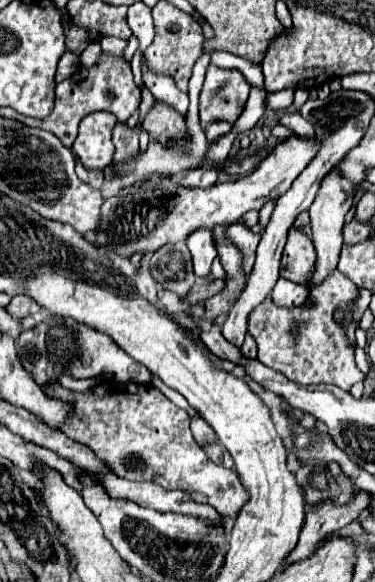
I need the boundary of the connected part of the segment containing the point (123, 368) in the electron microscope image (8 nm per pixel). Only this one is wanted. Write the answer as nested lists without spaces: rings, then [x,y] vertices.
[[[51,315],[47,321],[35,325],[33,329],[21,331],[17,339],[17,357],[21,359],[21,365],[25,365],[25,371],[35,375],[35,381],[39,385],[45,385],[47,381],[57,381],[63,371],[71,373],[75,379],[113,373],[119,383],[151,383],[151,373],[141,367],[141,363],[125,355],[125,351],[121,351],[117,343],[109,339],[109,335],[93,331],[83,323],[77,323],[75,319],[57,319],[57,315]]]

